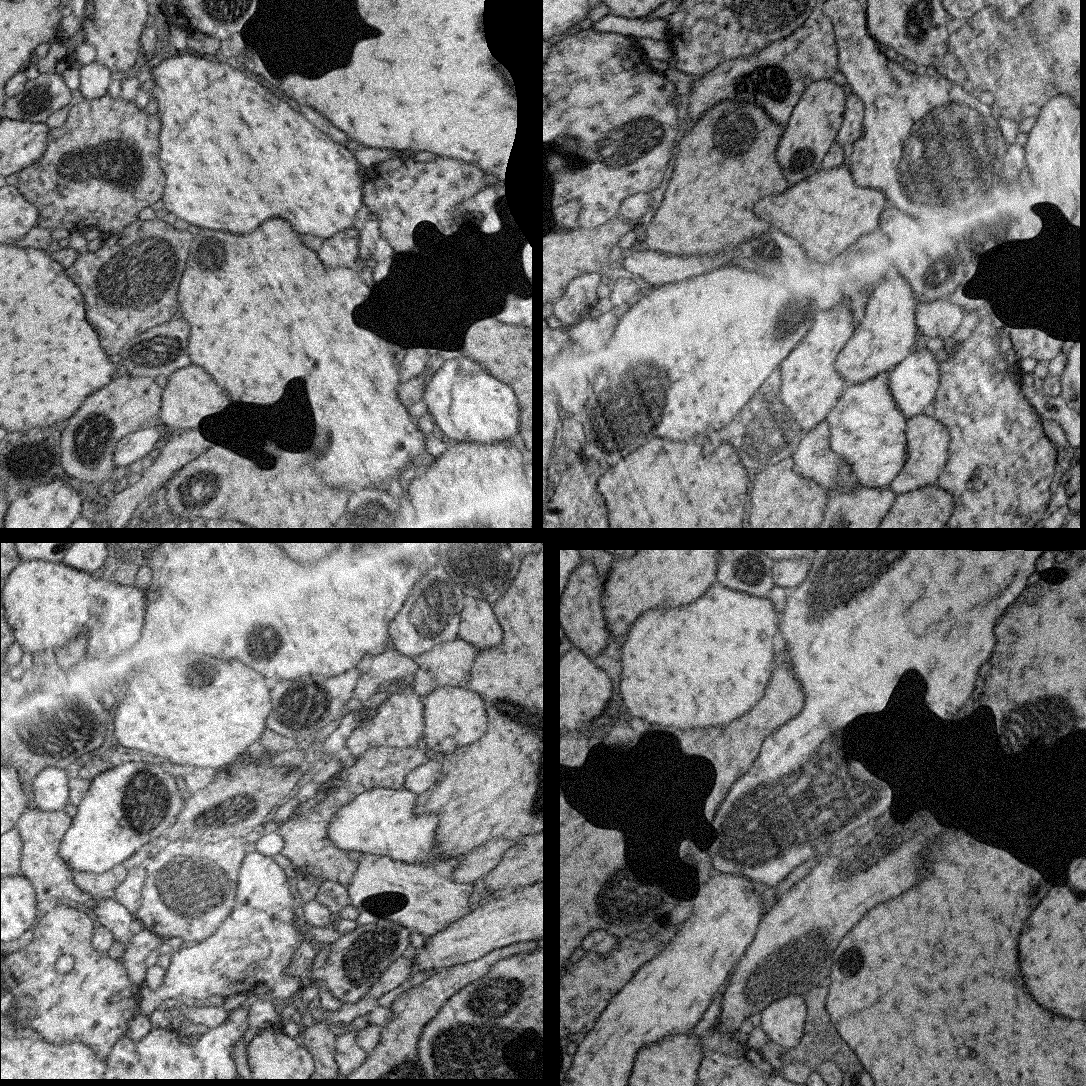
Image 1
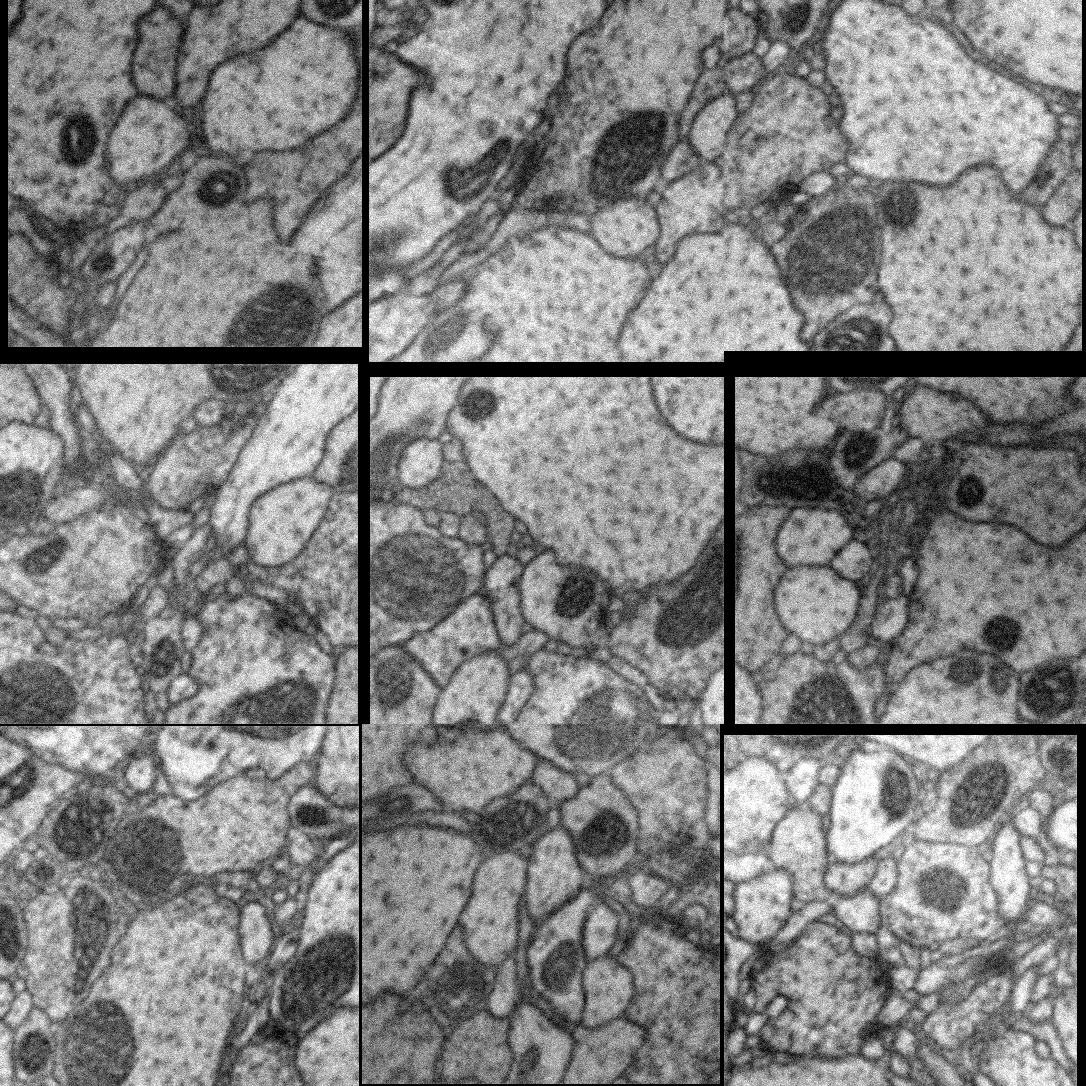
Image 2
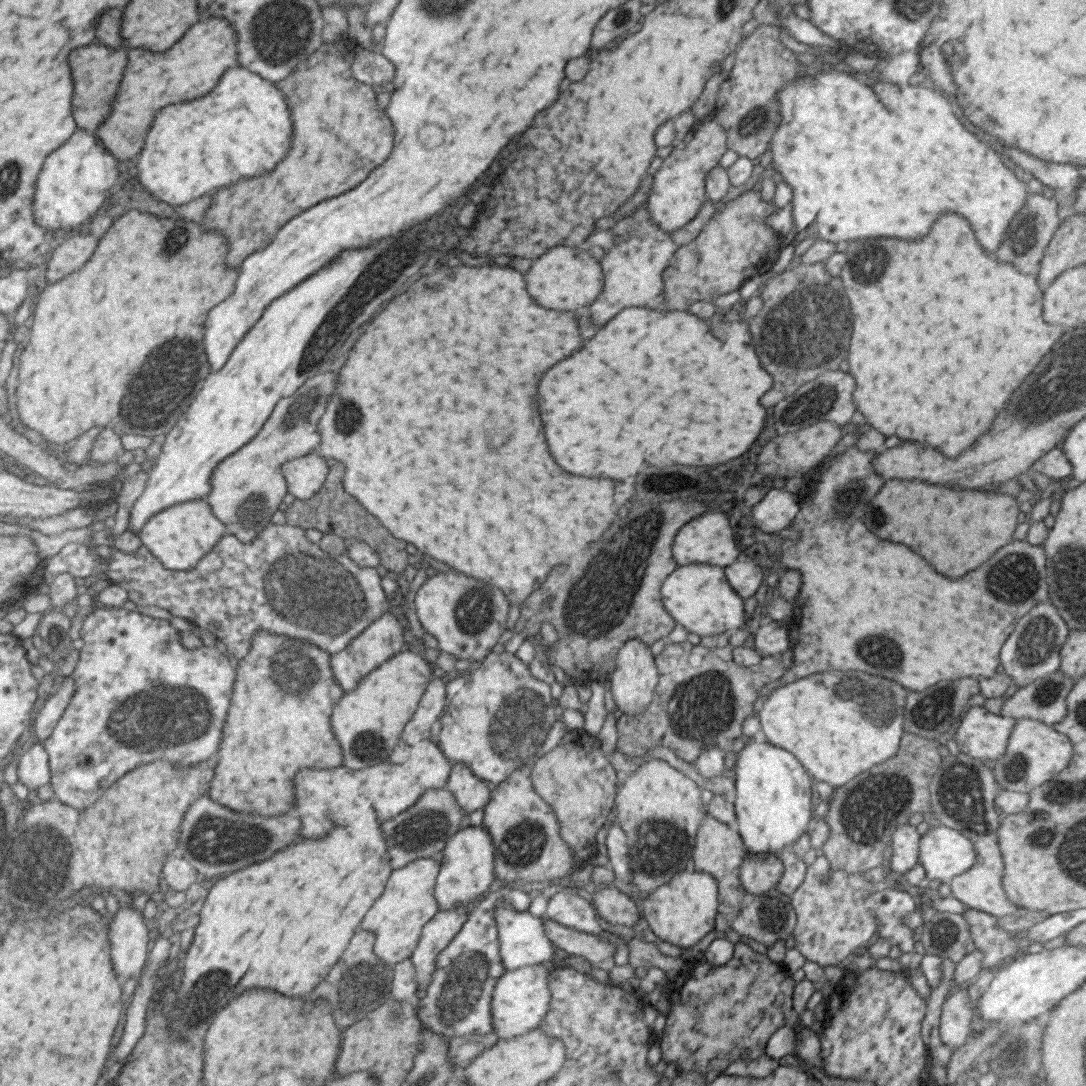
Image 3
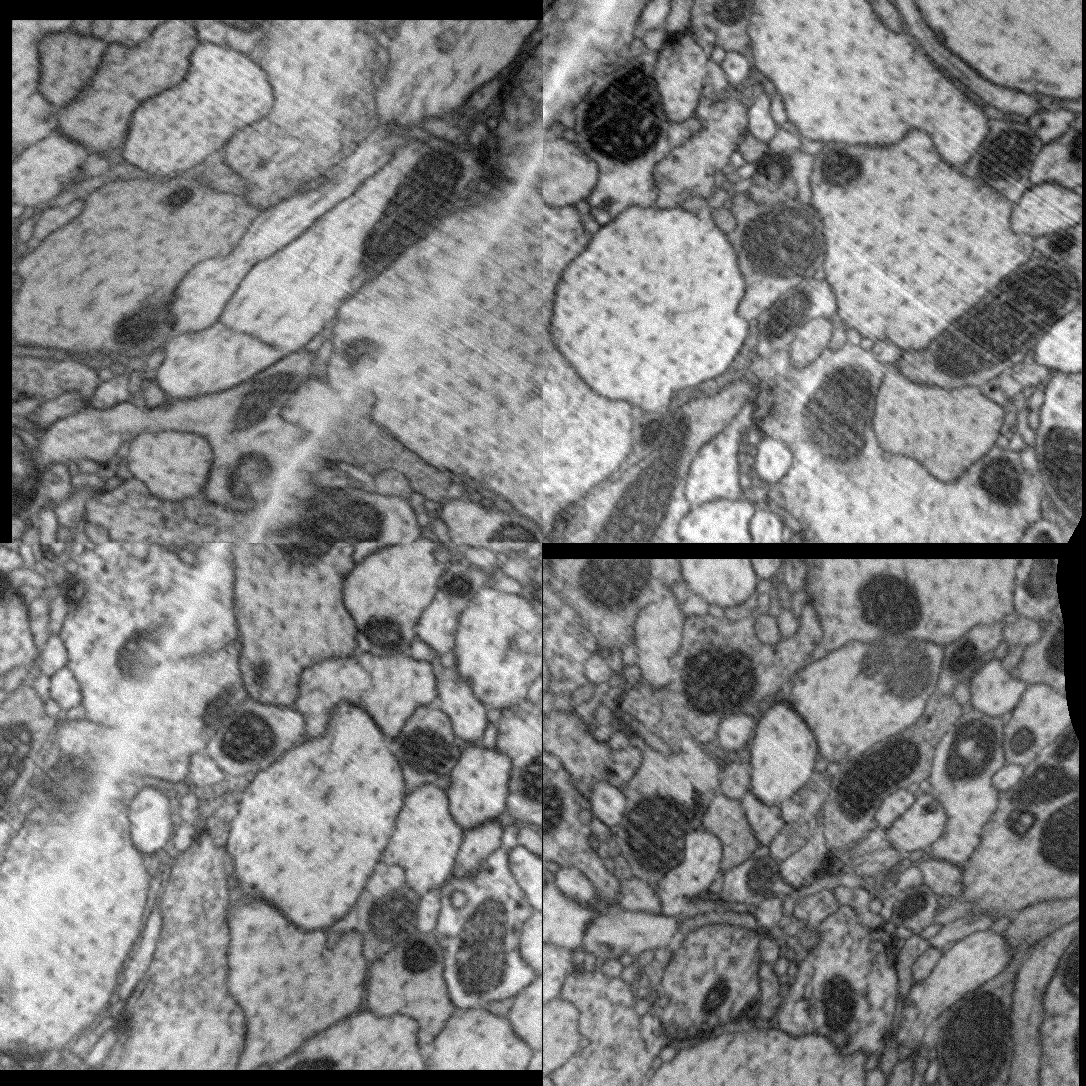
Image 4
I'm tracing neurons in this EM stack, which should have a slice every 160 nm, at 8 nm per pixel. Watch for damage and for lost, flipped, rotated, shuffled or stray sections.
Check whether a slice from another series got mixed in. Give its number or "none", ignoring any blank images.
none

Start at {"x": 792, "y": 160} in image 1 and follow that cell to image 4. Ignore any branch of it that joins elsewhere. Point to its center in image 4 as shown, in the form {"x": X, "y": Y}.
{"x": 384, "y": 593}

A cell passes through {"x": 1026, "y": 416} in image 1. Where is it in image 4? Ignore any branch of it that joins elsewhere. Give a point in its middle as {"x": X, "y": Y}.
{"x": 610, "y": 1077}

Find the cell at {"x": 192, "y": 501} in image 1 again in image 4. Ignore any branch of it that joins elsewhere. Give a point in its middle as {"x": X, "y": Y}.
{"x": 943, "y": 431}

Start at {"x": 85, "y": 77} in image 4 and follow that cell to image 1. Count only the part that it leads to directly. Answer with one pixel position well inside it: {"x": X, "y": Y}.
{"x": 582, "y": 617}

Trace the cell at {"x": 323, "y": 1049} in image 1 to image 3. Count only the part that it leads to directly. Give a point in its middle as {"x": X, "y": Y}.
{"x": 956, "y": 1014}

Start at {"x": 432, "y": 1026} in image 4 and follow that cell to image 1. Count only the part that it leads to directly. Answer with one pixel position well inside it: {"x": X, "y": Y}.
{"x": 786, "y": 507}

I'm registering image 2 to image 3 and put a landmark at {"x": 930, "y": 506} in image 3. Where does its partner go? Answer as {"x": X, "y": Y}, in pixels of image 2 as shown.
{"x": 998, "y": 454}

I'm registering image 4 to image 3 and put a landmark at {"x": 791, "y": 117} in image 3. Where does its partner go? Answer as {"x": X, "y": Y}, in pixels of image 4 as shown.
{"x": 786, "y": 4}

